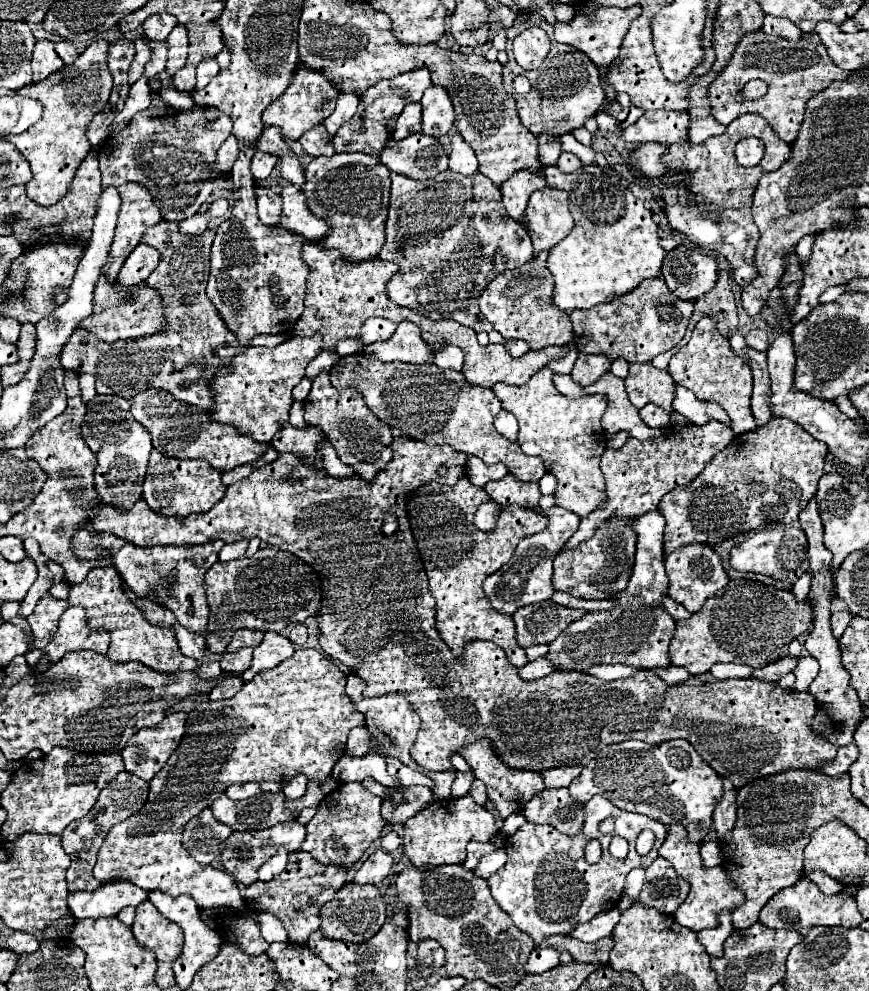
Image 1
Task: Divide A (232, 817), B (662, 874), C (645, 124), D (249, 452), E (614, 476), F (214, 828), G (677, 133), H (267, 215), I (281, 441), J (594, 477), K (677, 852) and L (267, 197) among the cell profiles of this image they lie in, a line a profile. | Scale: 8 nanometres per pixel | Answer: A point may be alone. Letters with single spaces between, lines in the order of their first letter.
A
B
C G
D
E
F
H L
I
J
K

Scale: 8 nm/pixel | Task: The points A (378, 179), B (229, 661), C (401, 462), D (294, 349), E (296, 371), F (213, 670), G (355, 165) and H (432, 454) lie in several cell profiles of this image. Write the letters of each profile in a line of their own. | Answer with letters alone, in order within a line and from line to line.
A G
B
C H
D E
F

